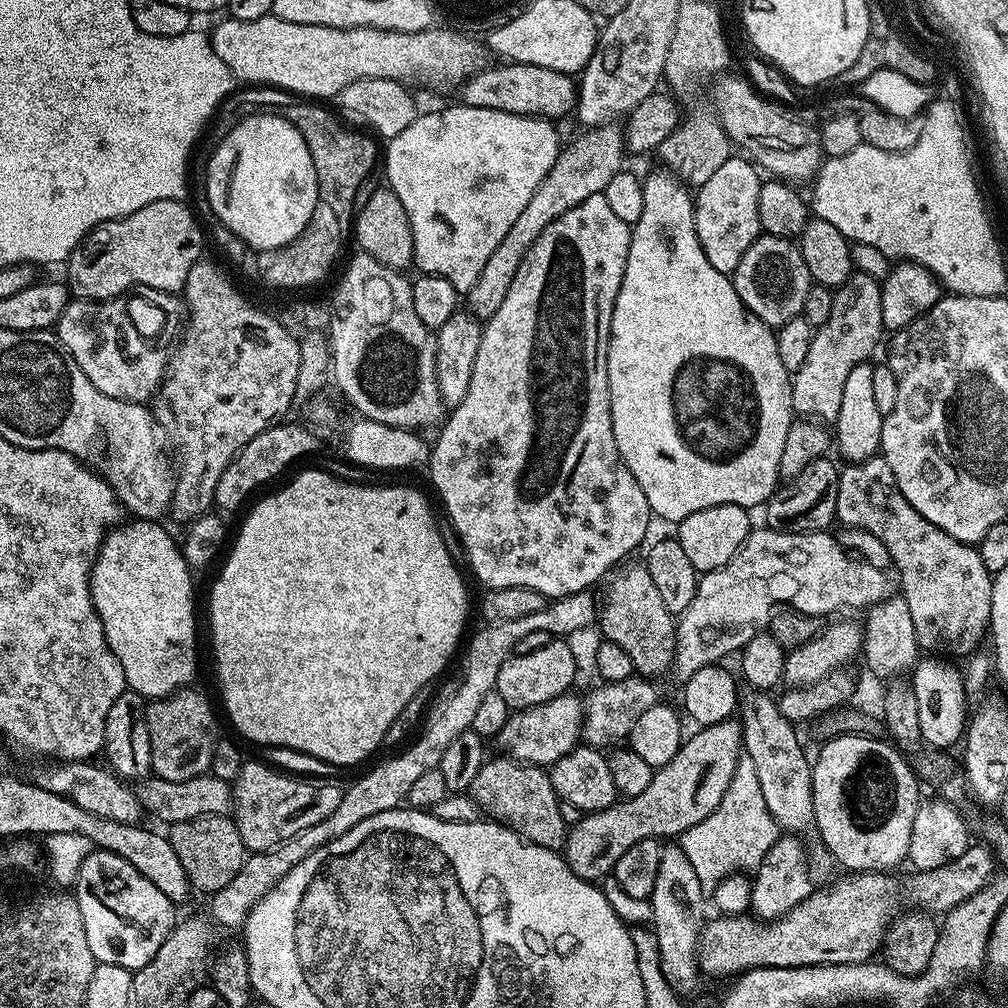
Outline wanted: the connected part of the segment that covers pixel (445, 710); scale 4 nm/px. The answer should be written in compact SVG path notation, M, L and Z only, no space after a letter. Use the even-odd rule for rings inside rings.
M591 591L579 592L573 596L564 596L560 600L551 601L538 614L529 614L526 618L514 618L514 622L489 623L488 628L480 628L472 636L468 644L468 653L464 656L464 677L460 685L448 696L448 701L441 708L434 706L427 709L422 720L424 729L420 737L409 746L405 752L376 764L365 776L360 776L349 788L345 787L340 793L338 807L330 818L322 818L315 826L306 826L306 830L298 830L294 838L286 838L278 846L268 852L254 852L245 859L242 870L230 878L222 890L211 893L212 916L224 928L239 929L250 910L261 900L275 884L280 881L302 858L306 858L314 850L326 846L326 842L342 838L346 830L354 830L358 822L366 822L366 818L374 818L374 814L382 814L391 808L399 808L407 801L410 794L410 785L417 780L426 770L439 768L442 754L446 754L450 742L458 738L458 734L469 731L474 722L474 713L478 705L484 701L486 694L496 691L498 670L502 670L502 662L506 662L521 647L520 644L527 636L535 632L552 632L553 637L568 638L571 632L580 632L597 623L598 600L592 597Z

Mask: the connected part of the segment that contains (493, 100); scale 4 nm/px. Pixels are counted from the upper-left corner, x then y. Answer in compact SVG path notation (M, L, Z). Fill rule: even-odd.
M496 62L496 65L491 68L491 66L485 66L480 69L479 72L473 74L470 79L465 80L463 84L460 85L458 89L459 99L463 103L469 104L472 108L481 108L482 110L502 110L506 114L518 114L519 116L542 116L553 122L559 121L561 118L559 116L564 116L567 112L571 113L577 105L577 91L578 84L575 79L567 72L559 72L558 70L546 70L546 66L534 66L533 64L514 64L511 62Z

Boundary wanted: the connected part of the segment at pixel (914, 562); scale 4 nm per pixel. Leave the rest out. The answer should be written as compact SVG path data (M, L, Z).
M877 454L840 468L836 520L846 528L873 532L890 550L892 568L900 575L899 591L910 606L916 643L925 653L956 658L967 657L980 648L980 639L985 639L992 618L993 573L982 566L979 547L950 538L946 530L926 522L902 498L894 470L883 456Z

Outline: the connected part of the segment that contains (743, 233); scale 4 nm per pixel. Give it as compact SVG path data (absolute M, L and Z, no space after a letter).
M734 154L722 162L722 167L703 186L695 189L698 242L706 258L710 258L710 266L714 266L714 270L729 274L735 272L738 262L742 262L742 254L746 254L746 250L750 250L753 242L761 236L758 218L761 183L762 176L755 163L743 155Z

